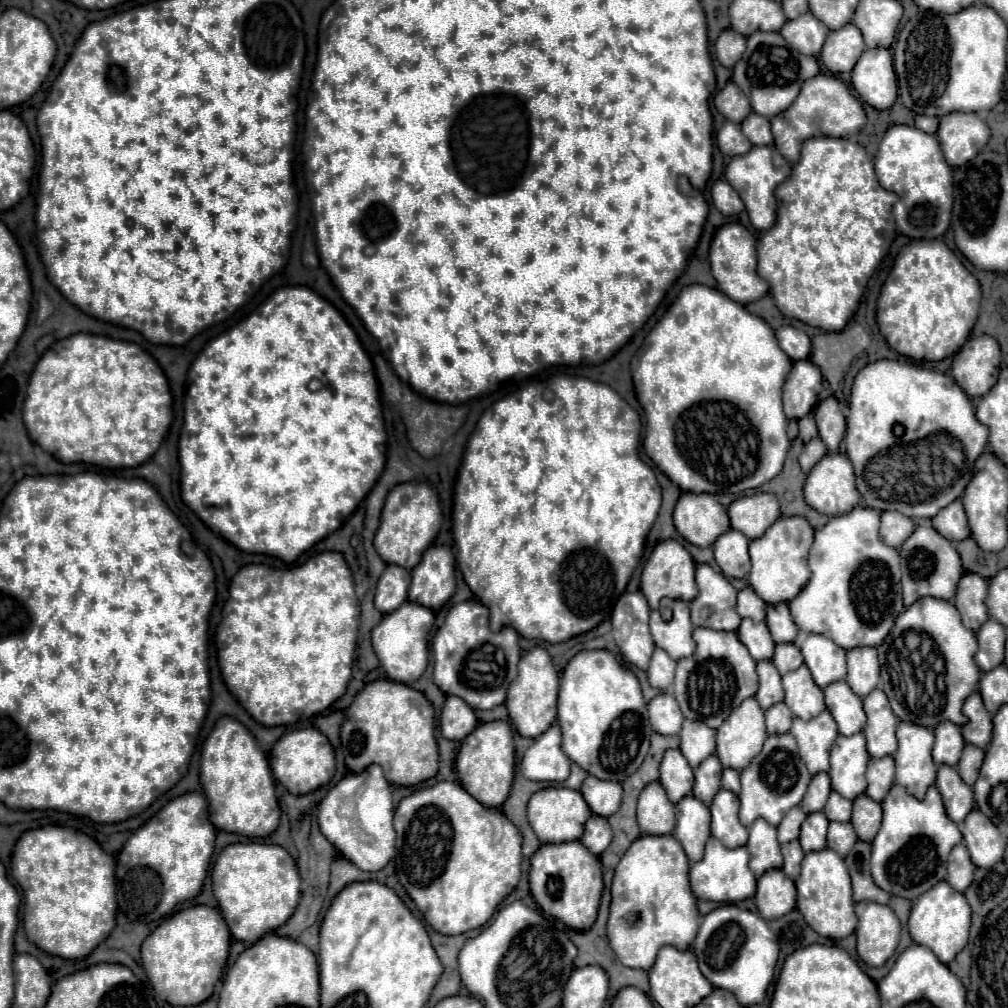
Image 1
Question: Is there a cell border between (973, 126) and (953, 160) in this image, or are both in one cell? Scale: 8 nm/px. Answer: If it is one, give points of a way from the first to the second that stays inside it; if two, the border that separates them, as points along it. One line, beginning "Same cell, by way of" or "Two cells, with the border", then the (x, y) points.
Same cell, by way of (958, 144)

